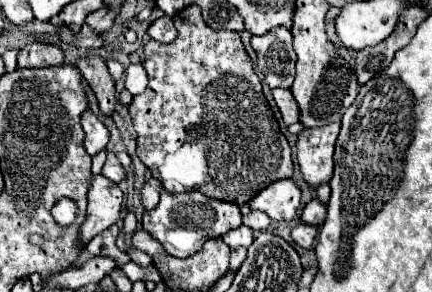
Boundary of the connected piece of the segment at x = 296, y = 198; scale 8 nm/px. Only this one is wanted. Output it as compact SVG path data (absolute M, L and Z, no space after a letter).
M284 178L276 180L268 188L264 188L254 200L248 204L252 210L262 210L270 214L272 220L292 220L300 206L302 192L294 184L294 180Z

